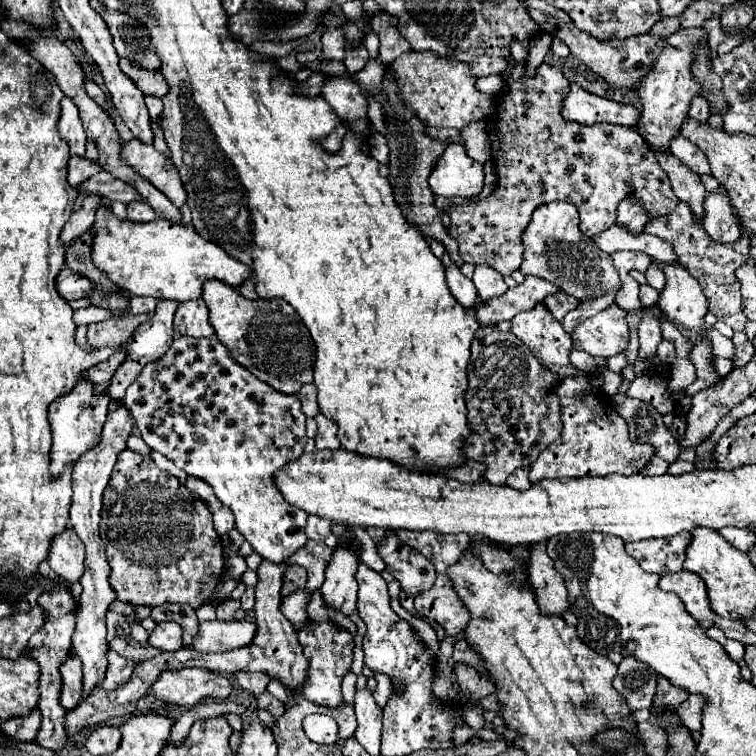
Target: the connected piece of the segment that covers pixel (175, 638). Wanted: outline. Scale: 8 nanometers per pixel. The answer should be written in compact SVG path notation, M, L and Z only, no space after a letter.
M174 621L158 623L150 635L150 645L162 651L178 651L182 647L182 627Z

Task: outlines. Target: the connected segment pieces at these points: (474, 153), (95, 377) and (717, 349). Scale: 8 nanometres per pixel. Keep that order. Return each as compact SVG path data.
M470 123L460 131L460 139L464 141L464 151L478 163L486 163L490 159L490 145L486 135L486 123Z
M118 351L114 355L110 355L106 361L98 363L96 367L90 367L86 373L88 373L88 379L92 383L108 383L114 375L114 371L120 367L120 363L126 359L126 353L124 351Z
M710 329L710 343L714 343L714 355L716 357L726 357L726 359L734 359L734 343L732 339L720 335L718 331Z

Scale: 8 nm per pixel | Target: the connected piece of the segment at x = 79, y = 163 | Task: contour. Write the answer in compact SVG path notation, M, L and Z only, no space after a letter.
M70 159L68 161L68 183L70 183L70 187L78 189L80 183L90 179L98 171L102 171L102 169L96 163L90 163L86 159Z

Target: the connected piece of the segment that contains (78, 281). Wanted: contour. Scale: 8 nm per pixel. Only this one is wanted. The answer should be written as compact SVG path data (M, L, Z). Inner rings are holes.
M62 269L56 279L56 289L66 301L72 301L72 299L88 297L88 293L92 291L92 283L86 277L74 275L70 269Z

